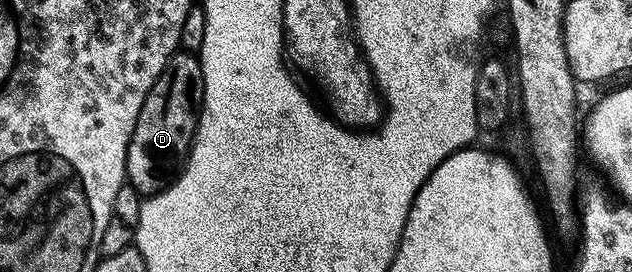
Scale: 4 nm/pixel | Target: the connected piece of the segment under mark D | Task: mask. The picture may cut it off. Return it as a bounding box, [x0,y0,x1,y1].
[126,49,205,197]

